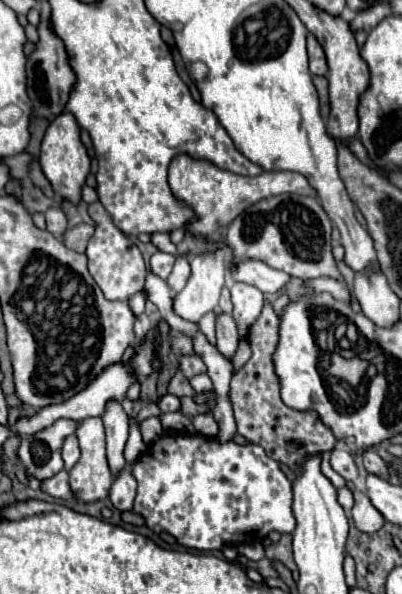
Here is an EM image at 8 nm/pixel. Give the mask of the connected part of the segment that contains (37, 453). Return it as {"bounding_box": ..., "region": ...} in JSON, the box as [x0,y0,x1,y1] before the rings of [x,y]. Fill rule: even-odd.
{"bounding_box":[18,418,76,480],"region":[[[60,418],[52,426],[24,438],[18,448],[18,458],[26,472],[38,480],[52,478],[56,472],[60,472],[64,468],[64,460],[60,456],[64,438],[74,434],[76,426],[76,420]]]}

